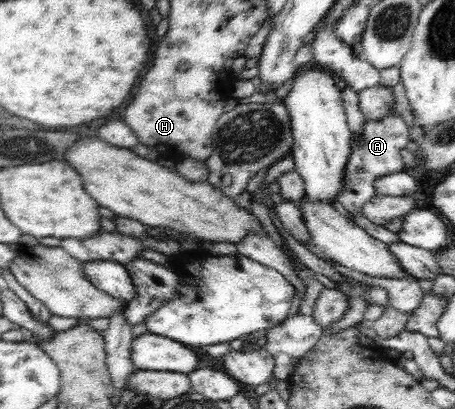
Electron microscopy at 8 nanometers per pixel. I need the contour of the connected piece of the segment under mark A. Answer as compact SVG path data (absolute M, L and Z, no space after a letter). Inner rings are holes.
M387 113L377 121L365 119L361 133L350 133L349 157L337 199L349 213L361 214L363 204L376 195L377 179L405 169L401 149L405 149L409 141L409 127L399 113Z

